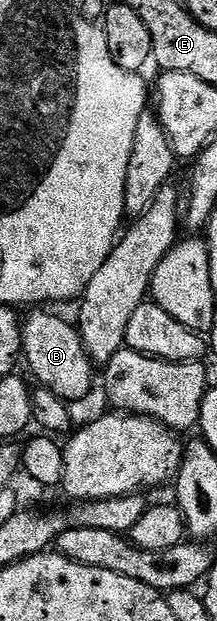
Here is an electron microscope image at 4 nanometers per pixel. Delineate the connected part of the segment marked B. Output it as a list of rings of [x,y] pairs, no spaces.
[[[34,310],[31,311],[34,313],[30,317],[25,317],[22,325],[21,355],[24,360],[26,356],[26,364],[41,387],[52,390],[52,394],[67,402],[82,400],[94,384],[95,365],[77,327],[71,321],[69,324],[68,321],[46,311],[50,310]]]

